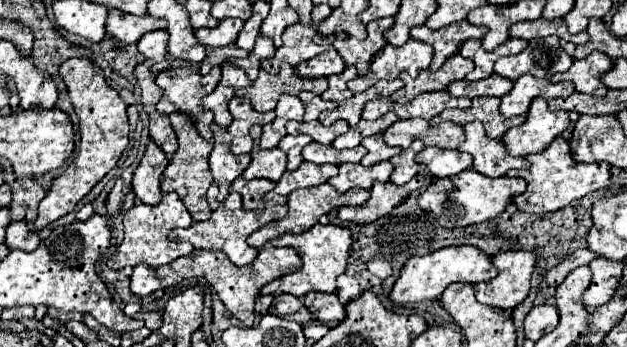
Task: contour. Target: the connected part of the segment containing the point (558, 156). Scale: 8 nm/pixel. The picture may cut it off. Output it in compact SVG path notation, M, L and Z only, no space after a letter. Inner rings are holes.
M554 138L546 150L538 154L528 154L526 160L530 162L528 170L510 170L508 176L520 176L526 180L528 190L524 194L526 206L530 210L536 210L540 214L556 212L570 204L576 198L582 198L594 190L606 188L610 184L610 164L598 162L598 164L578 164L570 156L570 146L564 138Z

